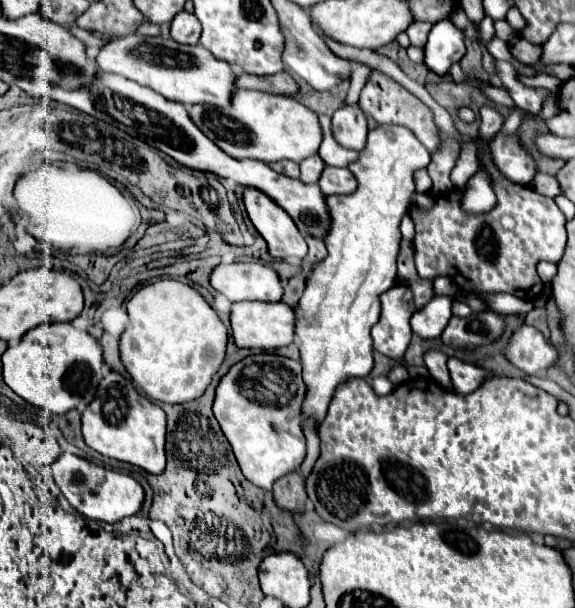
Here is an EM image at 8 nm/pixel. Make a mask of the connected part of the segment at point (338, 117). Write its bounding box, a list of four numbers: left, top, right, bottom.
[331,106,367,152]

